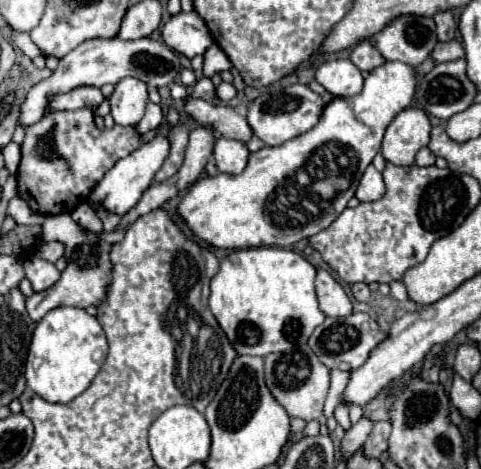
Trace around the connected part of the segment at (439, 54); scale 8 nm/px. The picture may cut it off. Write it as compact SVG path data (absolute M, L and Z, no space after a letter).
M453 38L453 40L449 40L449 42L437 42L437 46L433 48L433 58L435 58L437 62L451 62L451 60L465 58L461 40Z

